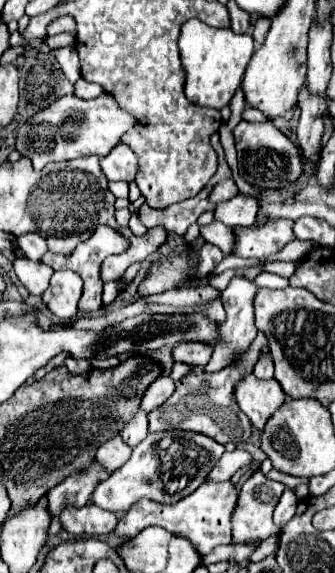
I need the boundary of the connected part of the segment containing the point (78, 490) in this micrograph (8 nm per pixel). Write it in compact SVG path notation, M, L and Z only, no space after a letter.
M94 461L88 471L80 473L80 475L72 475L72 479L64 479L64 483L56 485L46 495L48 513L52 515L52 523L50 523L50 529L48 529L50 535L58 535L62 531L62 523L60 523L62 509L66 509L70 505L80 509L90 501L92 491L100 481L100 473L102 473L102 467Z

